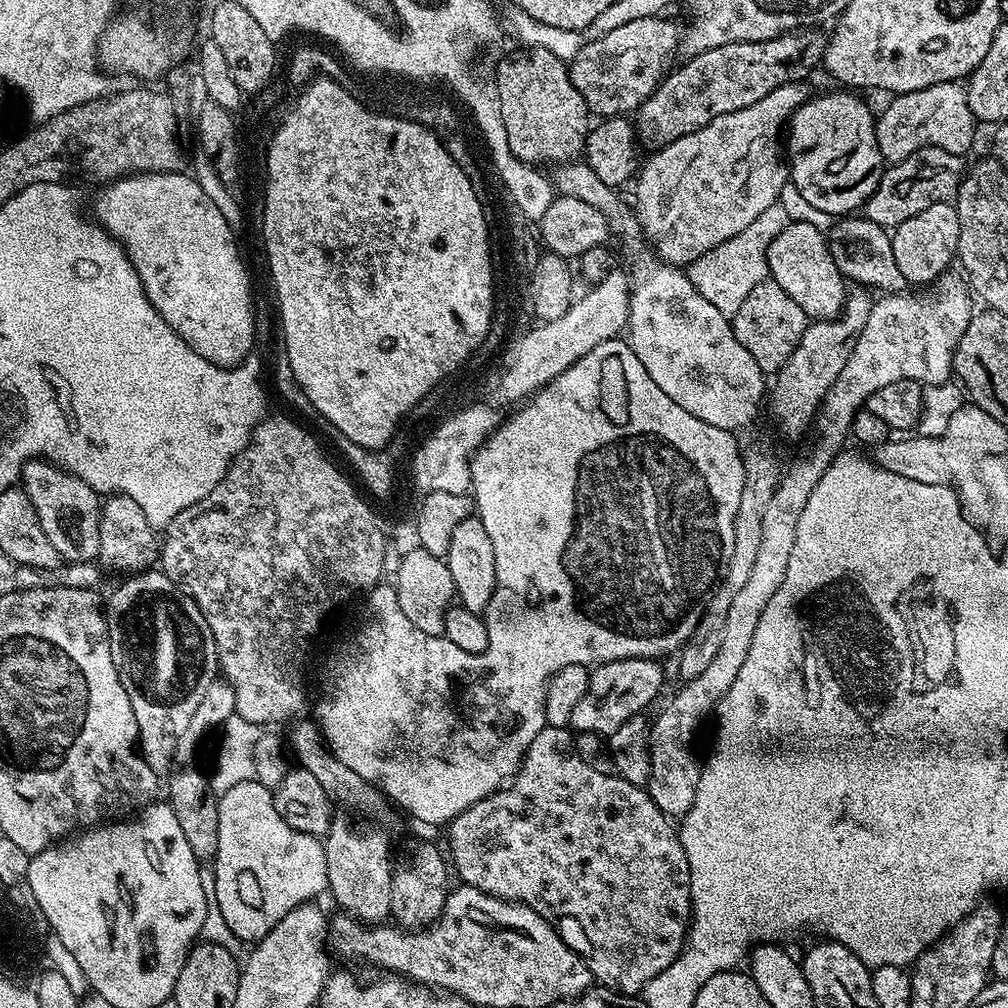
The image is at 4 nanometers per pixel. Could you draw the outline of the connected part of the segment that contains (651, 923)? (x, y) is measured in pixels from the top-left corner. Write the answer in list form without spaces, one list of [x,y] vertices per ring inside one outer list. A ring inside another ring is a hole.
[[[546,726],[542,729],[538,738],[534,738],[534,742],[525,752],[524,759],[520,761],[520,766],[516,769],[515,776],[511,777],[510,783],[497,788],[495,792],[474,802],[465,812],[453,817],[446,831],[446,852],[450,857],[451,871],[460,875],[459,883],[497,896],[500,900],[513,900],[515,904],[524,904],[542,918],[546,918],[564,939],[566,946],[570,946],[570,950],[574,950],[584,959],[597,985],[612,988],[615,992],[623,992],[625,996],[636,996],[643,993],[647,984],[658,974],[662,974],[662,970],[669,968],[686,947],[692,918],[690,862],[686,862],[686,850],[680,841],[677,825],[665,816],[662,810],[658,810],[658,806],[654,806],[654,802],[641,785],[632,784],[612,772],[594,770],[594,766],[586,766],[586,762],[582,762],[582,758],[574,751],[574,736],[568,728]]]

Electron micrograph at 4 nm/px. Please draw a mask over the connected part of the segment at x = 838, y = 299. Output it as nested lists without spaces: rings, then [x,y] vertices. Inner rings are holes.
[[[791,221],[770,242],[768,247],[768,275],[812,320],[833,320],[844,310],[846,279],[839,272],[831,257],[829,241],[825,233],[810,226],[807,222]]]

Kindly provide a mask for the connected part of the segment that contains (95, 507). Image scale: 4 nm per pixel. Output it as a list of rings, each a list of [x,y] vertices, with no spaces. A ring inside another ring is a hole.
[[[33,458],[25,462],[19,483],[30,502],[34,502],[38,522],[42,530],[46,530],[46,538],[50,538],[54,550],[58,550],[65,561],[95,561],[99,557],[101,493],[86,486],[82,478],[70,475],[43,458]]]

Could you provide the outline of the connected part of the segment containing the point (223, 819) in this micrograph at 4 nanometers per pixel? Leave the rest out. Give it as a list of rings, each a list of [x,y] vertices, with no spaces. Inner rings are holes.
[[[255,778],[246,782],[238,782],[237,784],[229,784],[219,793],[218,796],[218,850],[216,851],[216,859],[214,867],[217,880],[217,896],[219,909],[226,920],[227,926],[241,942],[257,942],[265,936],[265,934],[274,929],[278,922],[285,918],[286,914],[294,910],[300,904],[306,904],[315,901],[321,891],[322,893],[328,887],[328,875],[326,874],[326,854],[324,853],[324,845],[317,837],[312,836],[308,832],[295,832],[290,825],[284,821],[282,814],[278,814],[276,809],[276,801],[274,799],[273,789],[262,786]]]

